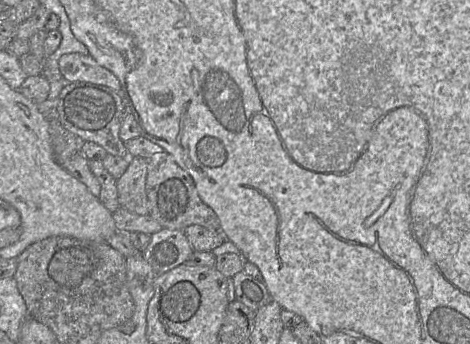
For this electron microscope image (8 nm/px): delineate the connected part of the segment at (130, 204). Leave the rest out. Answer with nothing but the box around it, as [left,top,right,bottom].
[116,157,149,215]

